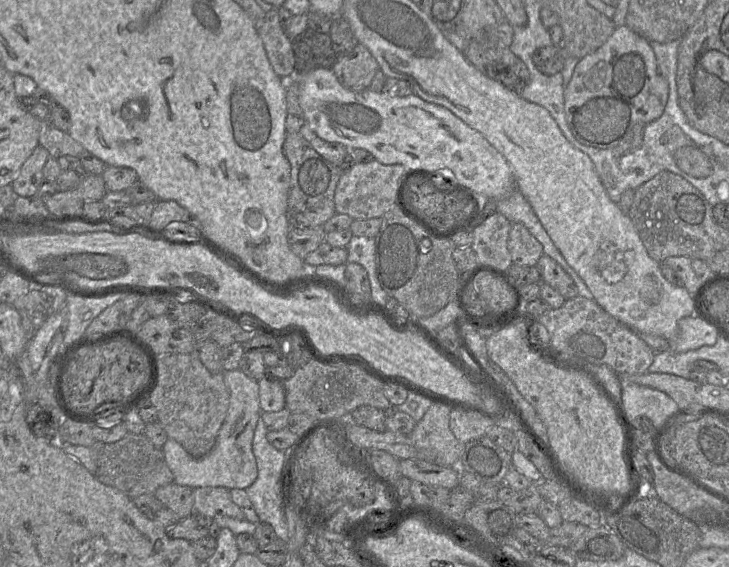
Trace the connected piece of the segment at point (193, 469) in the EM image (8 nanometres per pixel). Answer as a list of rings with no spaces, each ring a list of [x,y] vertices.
[[[240,369],[224,371],[223,375],[229,390],[230,402],[226,418],[211,451],[203,457],[196,458],[170,437],[162,447],[166,463],[174,476],[174,482],[179,485],[192,489],[206,486],[225,487],[229,490],[246,489],[257,478],[258,471],[252,441],[258,419],[262,415],[258,380],[250,378]]]

